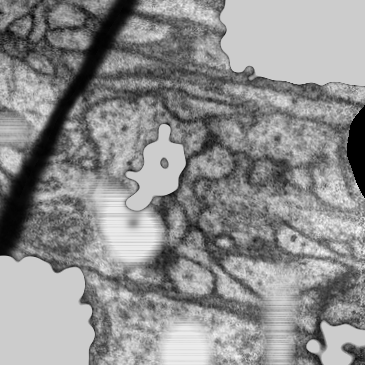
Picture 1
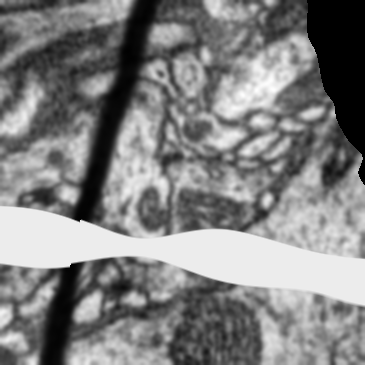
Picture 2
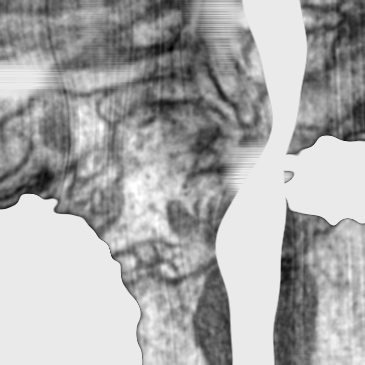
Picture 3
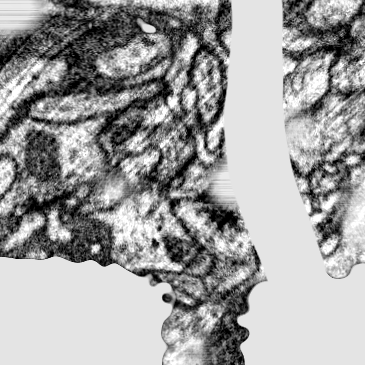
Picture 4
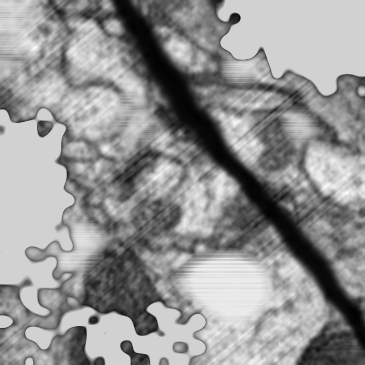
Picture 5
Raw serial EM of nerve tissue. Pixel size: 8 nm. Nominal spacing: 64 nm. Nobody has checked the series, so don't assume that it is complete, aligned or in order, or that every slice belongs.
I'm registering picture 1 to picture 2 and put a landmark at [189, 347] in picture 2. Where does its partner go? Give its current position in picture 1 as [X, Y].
[97, 320]

